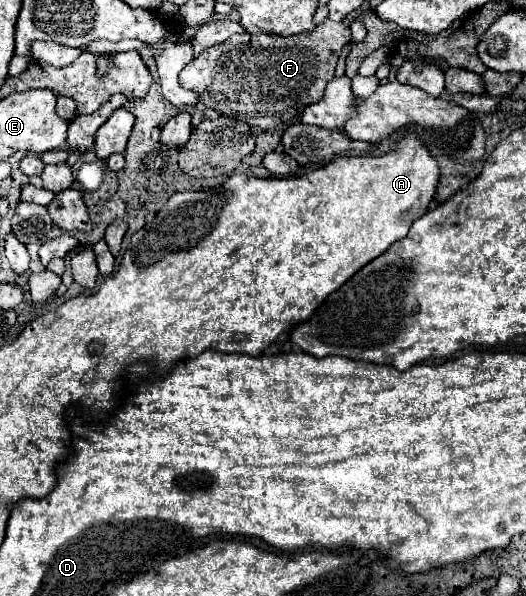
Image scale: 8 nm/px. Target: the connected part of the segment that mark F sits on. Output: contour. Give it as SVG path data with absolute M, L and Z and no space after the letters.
M325 18L311 34L289 38L277 34L235 34L227 42L203 50L183 68L179 78L181 86L196 92L206 107L266 131L297 118L307 106L323 98L327 82L335 76L337 58L349 40L351 30L331 18Z

